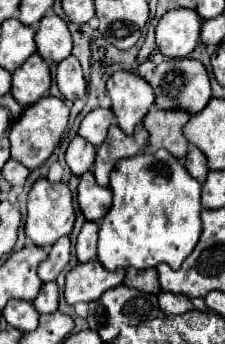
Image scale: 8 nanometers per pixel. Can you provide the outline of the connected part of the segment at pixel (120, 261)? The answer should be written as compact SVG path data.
M167 150L123 158L111 170L113 204L99 222L97 260L107 270L153 268L161 262L177 270L201 234L201 184Z

